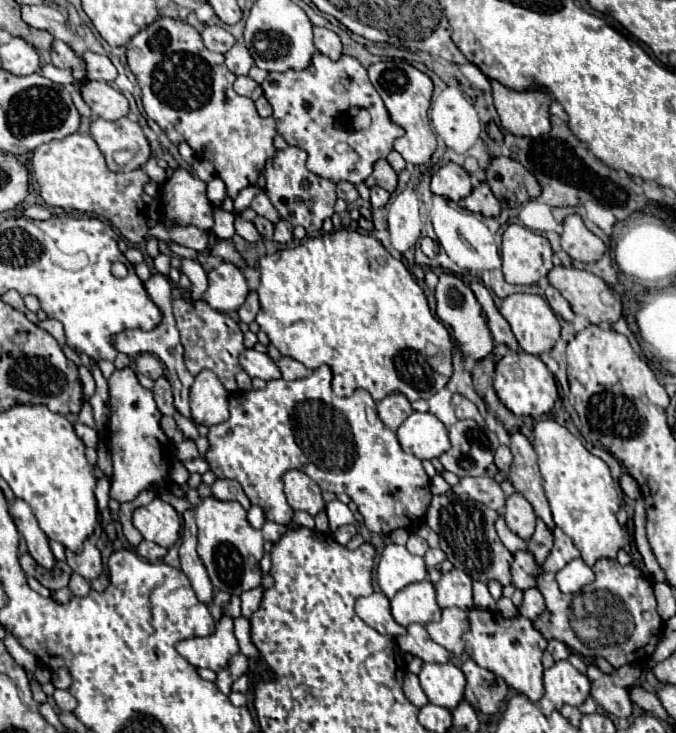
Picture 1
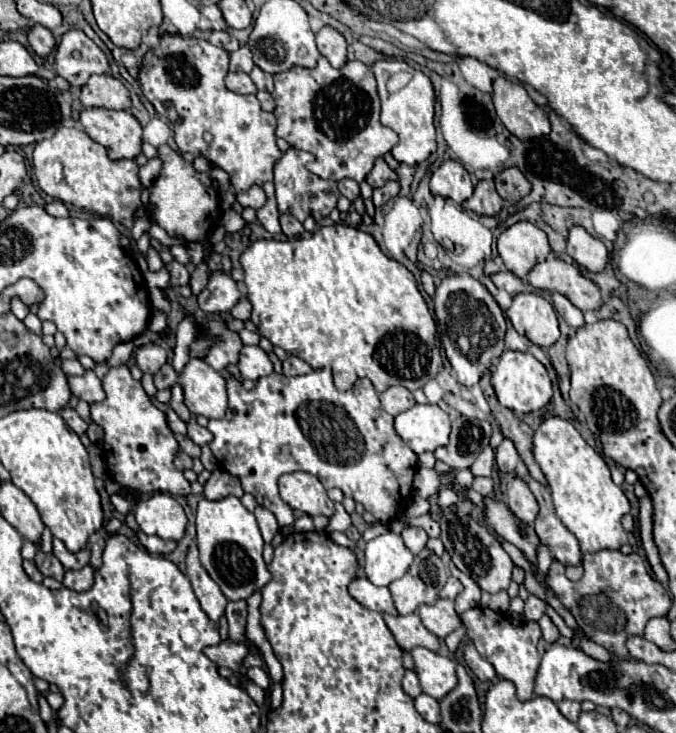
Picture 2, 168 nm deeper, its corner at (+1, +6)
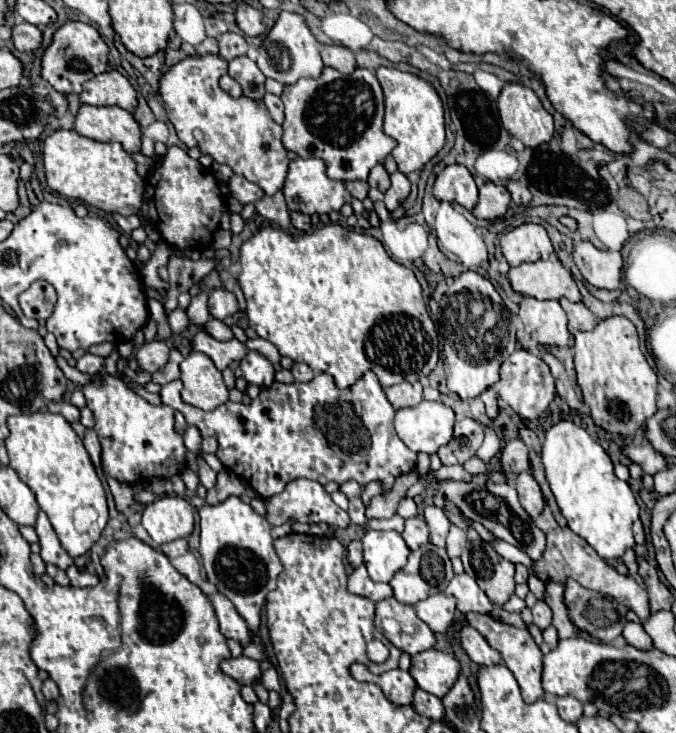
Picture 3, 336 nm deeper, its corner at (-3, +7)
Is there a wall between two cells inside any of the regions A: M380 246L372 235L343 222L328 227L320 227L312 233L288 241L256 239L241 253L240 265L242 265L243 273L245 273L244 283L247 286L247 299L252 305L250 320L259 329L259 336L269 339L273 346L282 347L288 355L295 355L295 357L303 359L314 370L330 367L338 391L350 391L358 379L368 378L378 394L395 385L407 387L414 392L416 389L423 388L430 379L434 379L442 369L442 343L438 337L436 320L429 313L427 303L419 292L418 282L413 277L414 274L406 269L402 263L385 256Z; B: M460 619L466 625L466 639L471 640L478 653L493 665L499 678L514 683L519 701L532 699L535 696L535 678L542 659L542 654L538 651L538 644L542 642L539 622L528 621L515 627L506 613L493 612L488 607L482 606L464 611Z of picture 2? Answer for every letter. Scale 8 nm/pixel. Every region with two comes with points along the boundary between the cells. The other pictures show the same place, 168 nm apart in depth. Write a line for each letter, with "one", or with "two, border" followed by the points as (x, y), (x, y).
A: one
B: one

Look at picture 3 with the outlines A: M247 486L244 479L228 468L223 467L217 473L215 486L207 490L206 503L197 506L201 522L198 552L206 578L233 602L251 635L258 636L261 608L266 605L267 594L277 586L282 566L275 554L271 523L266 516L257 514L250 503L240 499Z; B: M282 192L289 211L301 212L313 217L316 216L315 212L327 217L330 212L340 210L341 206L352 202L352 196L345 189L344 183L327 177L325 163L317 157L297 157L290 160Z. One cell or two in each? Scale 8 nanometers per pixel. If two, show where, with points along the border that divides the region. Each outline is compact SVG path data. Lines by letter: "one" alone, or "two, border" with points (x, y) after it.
A: two, border (239, 497), (237, 495), (230, 495), (219, 503), (205, 503)
B: one

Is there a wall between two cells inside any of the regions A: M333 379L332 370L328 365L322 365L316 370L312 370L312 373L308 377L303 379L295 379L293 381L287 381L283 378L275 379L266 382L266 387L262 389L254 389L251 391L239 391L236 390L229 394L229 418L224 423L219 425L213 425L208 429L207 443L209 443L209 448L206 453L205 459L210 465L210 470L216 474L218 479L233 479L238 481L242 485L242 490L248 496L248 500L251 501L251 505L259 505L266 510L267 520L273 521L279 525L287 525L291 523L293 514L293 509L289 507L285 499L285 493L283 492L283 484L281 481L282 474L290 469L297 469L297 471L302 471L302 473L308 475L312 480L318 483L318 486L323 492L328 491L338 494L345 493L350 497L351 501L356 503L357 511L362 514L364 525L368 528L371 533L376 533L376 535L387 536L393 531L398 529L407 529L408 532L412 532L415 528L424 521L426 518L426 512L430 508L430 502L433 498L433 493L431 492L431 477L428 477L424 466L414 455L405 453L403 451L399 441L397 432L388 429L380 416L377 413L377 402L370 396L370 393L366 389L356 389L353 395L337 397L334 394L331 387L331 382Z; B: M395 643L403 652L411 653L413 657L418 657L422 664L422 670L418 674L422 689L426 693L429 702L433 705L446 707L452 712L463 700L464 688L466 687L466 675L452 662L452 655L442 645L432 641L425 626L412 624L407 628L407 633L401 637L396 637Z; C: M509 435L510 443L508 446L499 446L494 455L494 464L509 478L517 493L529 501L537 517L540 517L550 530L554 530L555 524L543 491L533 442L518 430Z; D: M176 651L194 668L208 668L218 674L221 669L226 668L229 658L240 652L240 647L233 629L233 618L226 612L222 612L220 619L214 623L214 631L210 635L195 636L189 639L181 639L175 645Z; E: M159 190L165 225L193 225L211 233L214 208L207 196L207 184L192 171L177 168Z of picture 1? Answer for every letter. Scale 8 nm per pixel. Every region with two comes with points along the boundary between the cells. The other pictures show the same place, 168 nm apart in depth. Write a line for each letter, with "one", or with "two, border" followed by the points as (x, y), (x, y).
A: one
B: two, border (451, 661), (437, 662), (423, 662)
C: two, border (507, 446), (512, 455), (508, 476)
D: one
E: one

